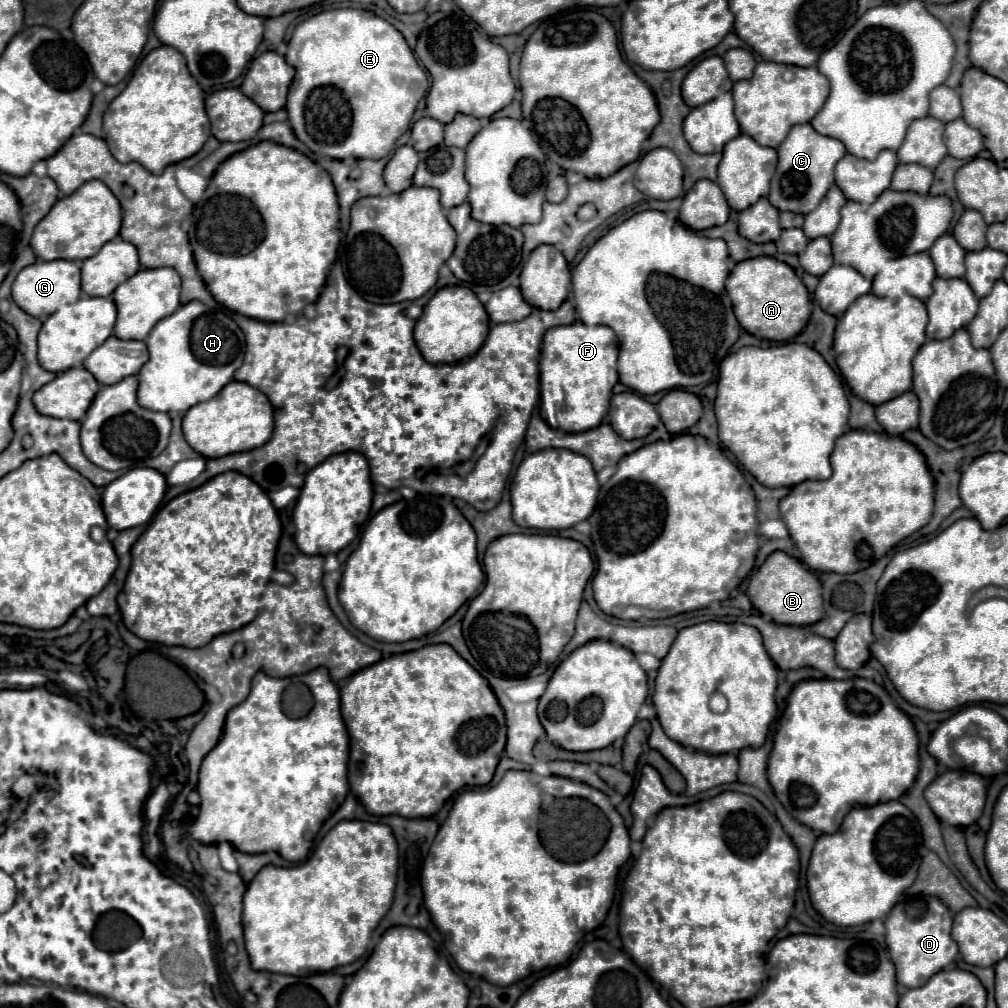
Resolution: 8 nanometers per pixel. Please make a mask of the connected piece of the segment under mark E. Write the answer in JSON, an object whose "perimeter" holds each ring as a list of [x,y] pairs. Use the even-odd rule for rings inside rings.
{"perimeter":[[[363,9],[321,11],[299,23],[289,41],[287,63],[297,69],[287,97],[289,123],[299,141],[313,153],[331,159],[381,159],[409,129],[419,99],[429,91],[425,71],[415,61],[403,35],[385,19]]]}

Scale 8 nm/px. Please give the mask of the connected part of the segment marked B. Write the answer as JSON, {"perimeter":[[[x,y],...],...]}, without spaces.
{"perimeter":[[[775,551],[767,557],[767,561],[751,577],[747,595],[755,609],[769,615],[779,625],[811,625],[825,615],[819,579],[807,569],[805,563],[789,557],[783,551]]]}

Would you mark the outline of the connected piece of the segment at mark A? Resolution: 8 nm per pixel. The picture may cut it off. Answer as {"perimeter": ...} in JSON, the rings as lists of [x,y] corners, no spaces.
{"perimeter":[[[753,257],[739,261],[727,277],[725,289],[731,297],[739,325],[759,339],[789,341],[807,325],[811,315],[811,297],[807,287],[787,263],[777,261],[775,257]]]}

